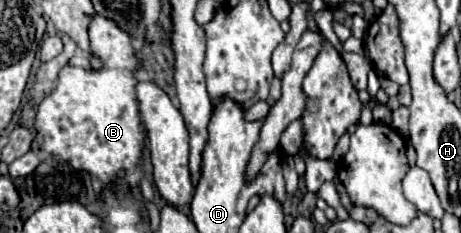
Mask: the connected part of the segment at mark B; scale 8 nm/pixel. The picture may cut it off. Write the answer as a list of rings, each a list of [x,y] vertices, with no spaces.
[[[94,16],[90,22],[90,46],[104,68],[100,72],[86,72],[84,68],[67,64],[60,70],[54,92],[38,106],[38,144],[44,152],[70,162],[76,170],[96,174],[102,182],[116,178],[116,172],[124,168],[124,182],[134,188],[132,194],[136,198],[142,198],[138,190],[138,162],[142,160],[140,140],[144,140],[144,128],[138,114],[138,80],[134,76],[138,58],[130,46],[130,36],[104,16]]]

